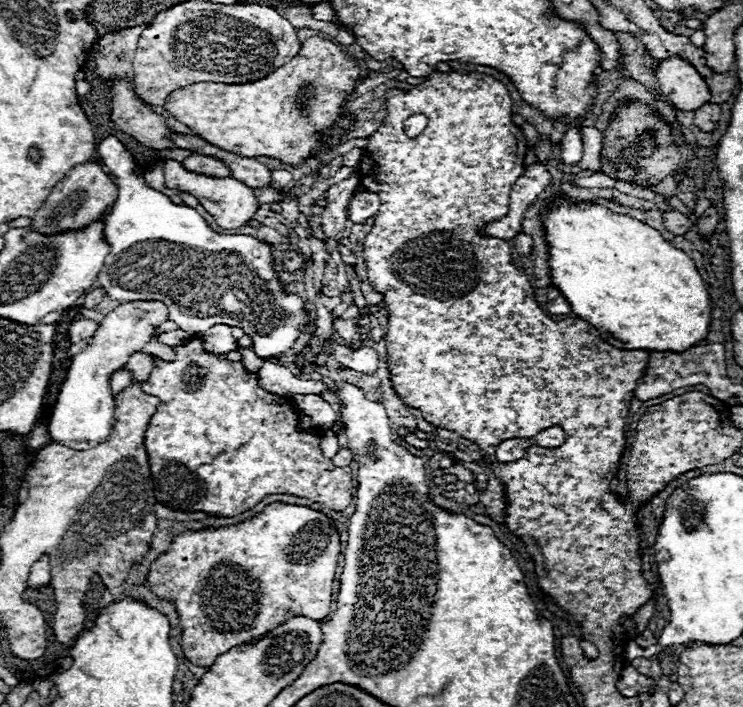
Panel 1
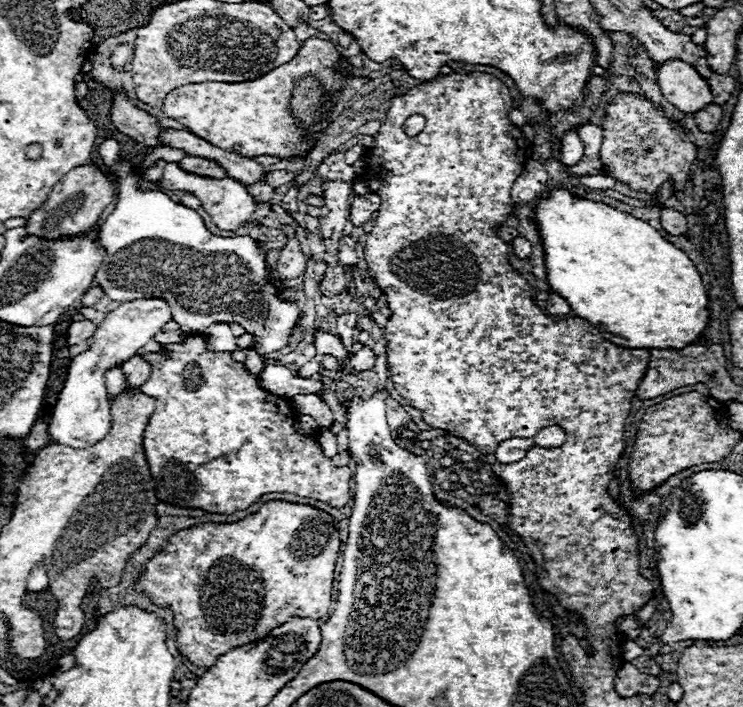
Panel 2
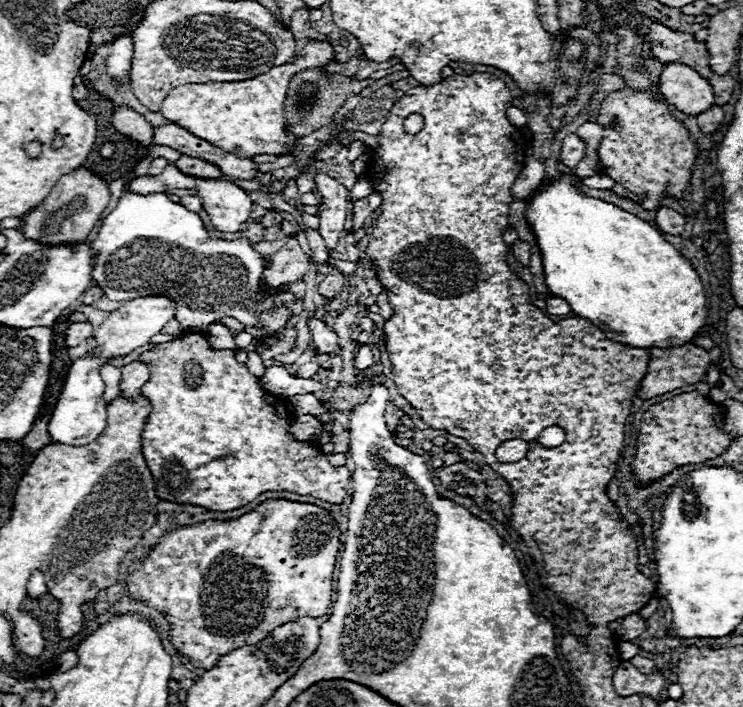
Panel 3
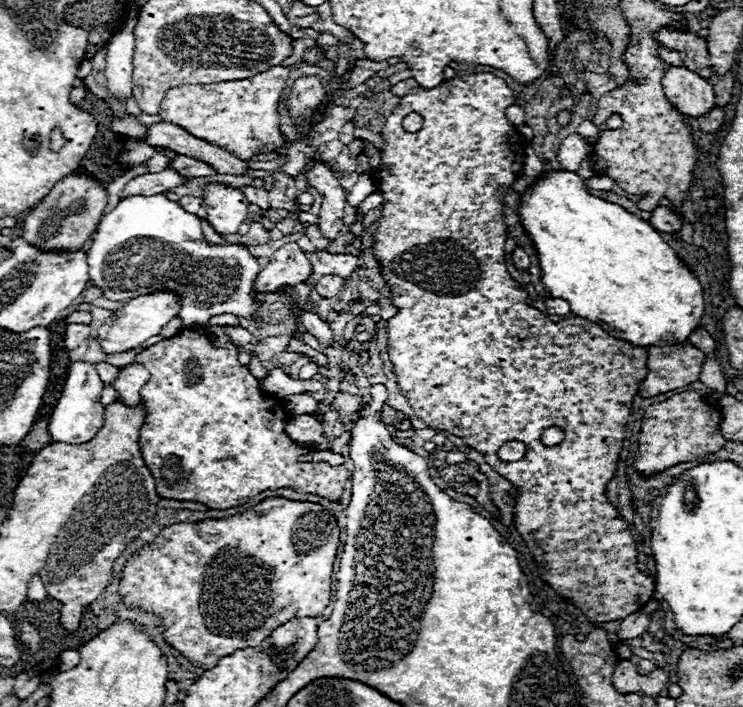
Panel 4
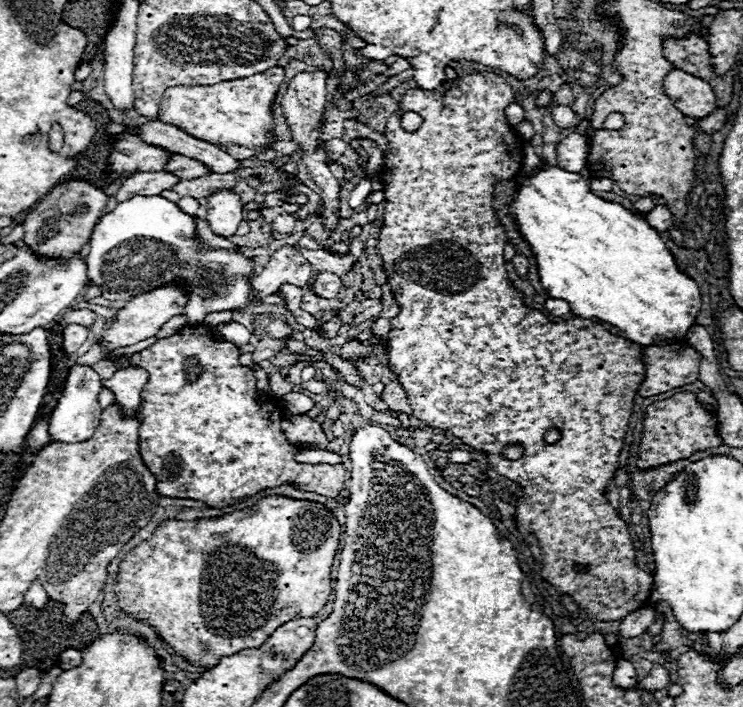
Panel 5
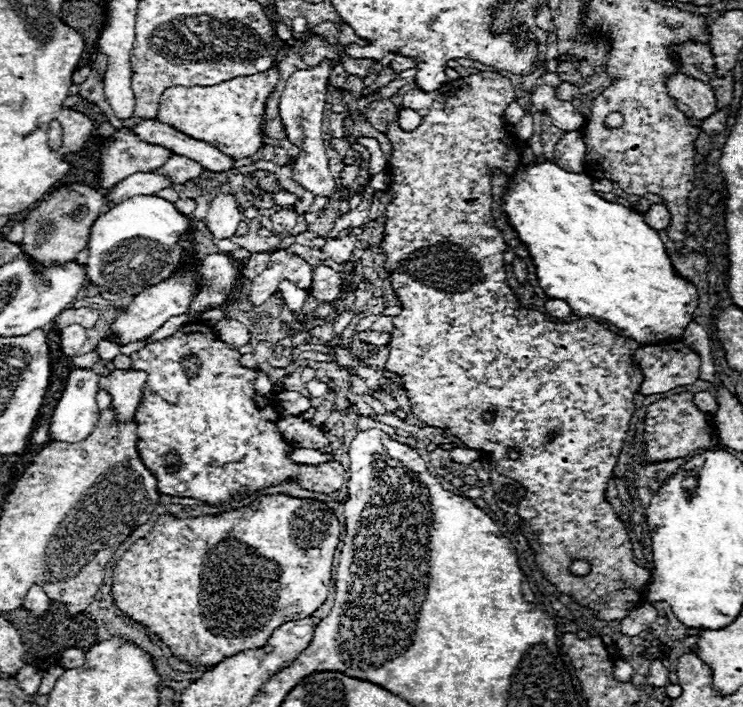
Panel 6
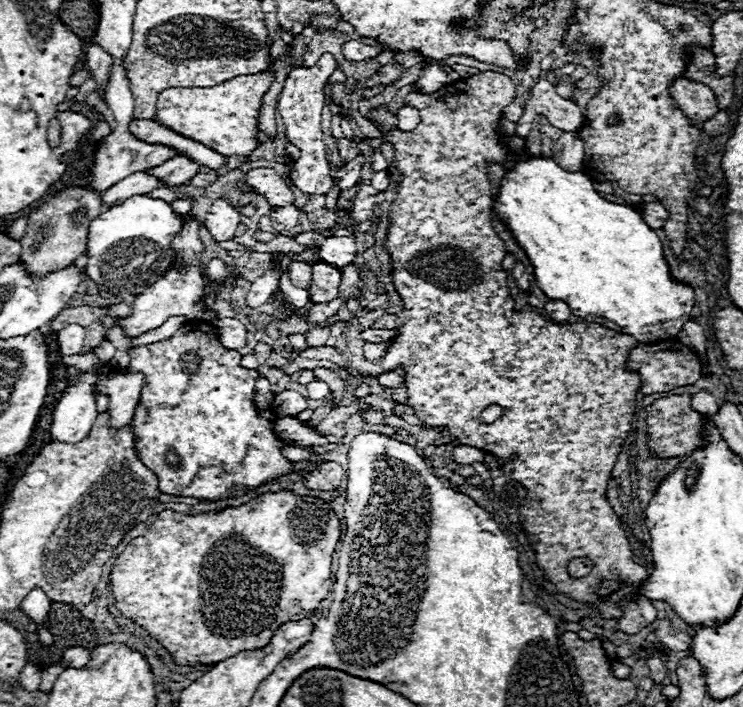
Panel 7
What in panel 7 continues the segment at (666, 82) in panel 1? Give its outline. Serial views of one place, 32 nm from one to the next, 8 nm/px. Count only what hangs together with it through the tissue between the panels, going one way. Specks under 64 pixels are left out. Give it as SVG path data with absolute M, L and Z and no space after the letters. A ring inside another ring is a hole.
M678 78L670 86L670 96L676 100L676 106L690 118L698 122L710 120L716 112L720 112L714 92L704 86L696 84L688 78Z

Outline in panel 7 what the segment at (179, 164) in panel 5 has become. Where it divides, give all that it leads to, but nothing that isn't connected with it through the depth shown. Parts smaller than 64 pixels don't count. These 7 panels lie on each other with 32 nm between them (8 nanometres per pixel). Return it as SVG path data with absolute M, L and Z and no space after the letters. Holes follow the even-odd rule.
M176 156L156 168L150 168L148 172L152 172L152 176L160 176L160 180L164 180L164 186L180 186L196 176L196 170L198 166L190 158Z

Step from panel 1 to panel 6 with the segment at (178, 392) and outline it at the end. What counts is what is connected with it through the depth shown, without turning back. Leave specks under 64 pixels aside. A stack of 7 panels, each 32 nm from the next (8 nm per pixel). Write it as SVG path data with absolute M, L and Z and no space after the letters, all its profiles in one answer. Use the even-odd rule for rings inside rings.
M190 322L174 336L156 344L146 344L138 352L132 352L132 368L148 372L148 382L142 390L140 408L134 414L142 462L152 470L158 480L158 492L168 496L196 498L208 504L220 504L234 500L242 494L252 494L264 486L280 484L286 478L296 476L306 490L332 494L342 488L346 470L338 462L324 462L316 466L298 466L288 458L290 444L276 428L278 412L274 406L258 408L254 402L256 370L240 366L240 352L218 340L214 328L204 322Z

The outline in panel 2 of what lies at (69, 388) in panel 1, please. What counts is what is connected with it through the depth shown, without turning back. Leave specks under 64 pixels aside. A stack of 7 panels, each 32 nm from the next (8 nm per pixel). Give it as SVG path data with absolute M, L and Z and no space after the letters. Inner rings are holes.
M132 300L124 302L112 310L104 322L96 328L92 340L94 344L80 356L76 356L68 368L64 388L48 424L48 434L52 442L66 444L72 448L86 448L96 444L108 434L110 428L110 400L106 398L106 384L102 372L128 360L138 348L152 340L154 334L162 330L166 322L172 320L170 306L166 300Z

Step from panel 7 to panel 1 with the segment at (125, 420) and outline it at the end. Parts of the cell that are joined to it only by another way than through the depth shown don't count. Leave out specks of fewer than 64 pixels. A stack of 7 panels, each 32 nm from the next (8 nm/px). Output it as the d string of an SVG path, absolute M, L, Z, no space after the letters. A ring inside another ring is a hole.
M134 352L128 360L128 364L124 364L124 370L132 372L132 382L146 382L150 372L154 370L154 362L150 358L150 354L142 354L142 352Z

